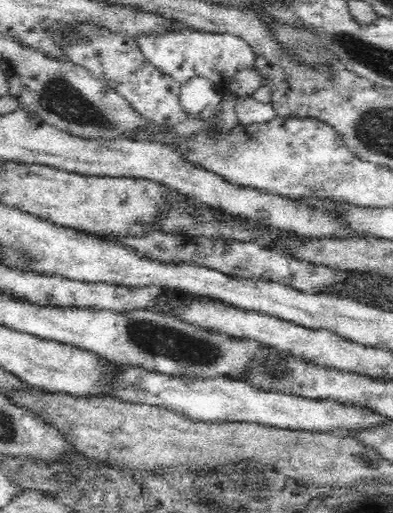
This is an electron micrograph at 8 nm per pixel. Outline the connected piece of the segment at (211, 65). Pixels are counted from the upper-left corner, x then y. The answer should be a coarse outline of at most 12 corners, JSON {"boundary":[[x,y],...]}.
{"boundary":[[192,28],[137,43],[148,63],[185,85],[202,77],[227,95],[253,48]]}

